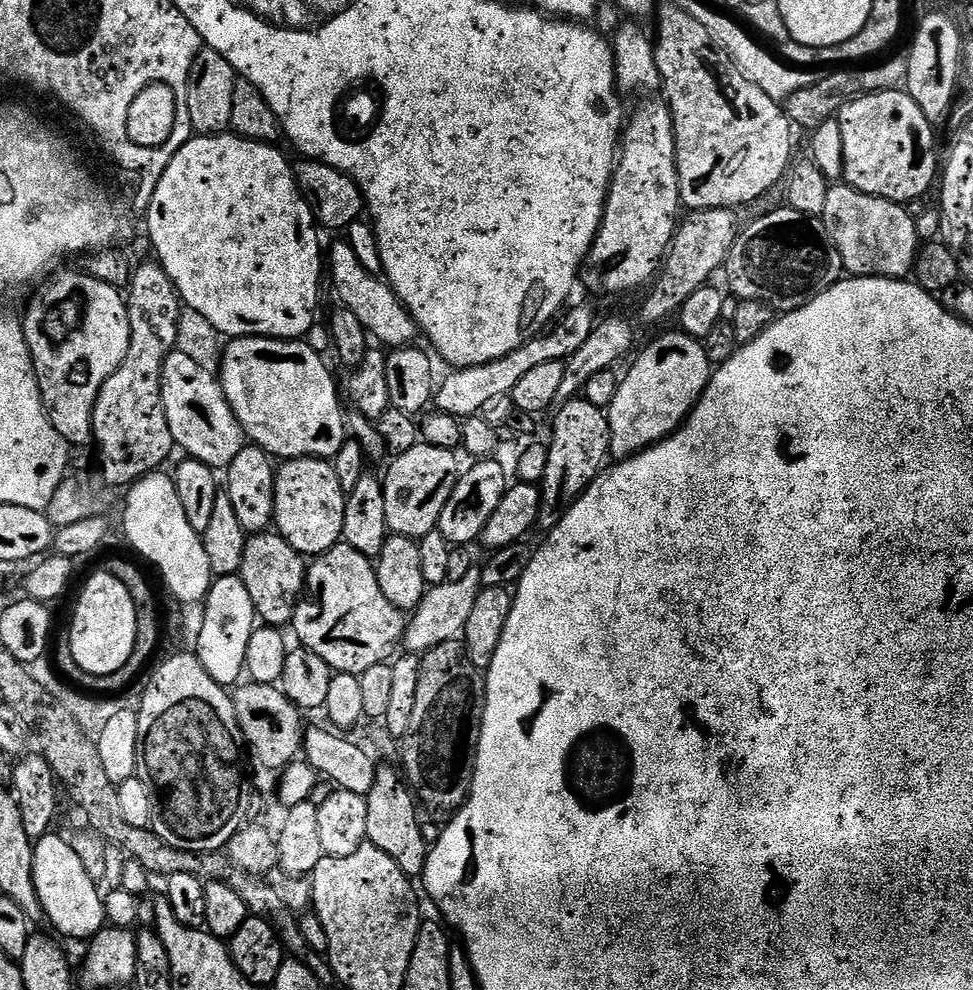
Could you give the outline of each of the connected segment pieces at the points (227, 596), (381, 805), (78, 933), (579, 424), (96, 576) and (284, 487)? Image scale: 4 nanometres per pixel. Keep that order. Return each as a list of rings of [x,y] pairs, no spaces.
[[[238,574],[217,577],[203,603],[204,623],[194,654],[199,658],[203,669],[210,674],[210,678],[214,678],[224,687],[233,687],[239,683],[244,674],[246,652],[258,624],[256,607],[247,592],[246,584]]]
[[[381,763],[376,769],[373,788],[366,795],[367,843],[378,846],[396,865],[409,876],[420,878],[424,875],[424,867],[428,862],[429,841],[424,841],[424,832],[420,829],[420,816],[416,813],[418,800],[405,777],[397,773],[390,765]]]
[[[49,834],[35,841],[34,886],[38,890],[47,923],[52,923],[62,935],[88,942],[105,927],[104,896],[101,890],[96,889],[99,888],[97,881],[86,874],[86,866],[82,866],[67,839]]]
[[[583,398],[568,400],[556,411],[552,440],[548,442],[546,471],[539,485],[540,508],[537,527],[549,532],[564,517],[570,506],[596,480],[609,459],[610,426],[605,409]]]
[[[107,570],[94,573],[85,582],[76,600],[76,609],[72,612],[72,629],[66,633],[72,660],[78,662],[86,674],[95,676],[122,670],[122,666],[130,662],[130,654],[134,654],[139,625],[136,603],[134,598],[130,598],[130,590]]]
[[[300,456],[296,460],[285,460],[276,469],[276,489],[274,490],[274,528],[279,536],[294,550],[305,558],[315,558],[334,545],[341,543],[344,531],[342,518],[344,517],[344,502],[346,494],[338,482],[338,474],[333,470],[327,459],[315,456]]]

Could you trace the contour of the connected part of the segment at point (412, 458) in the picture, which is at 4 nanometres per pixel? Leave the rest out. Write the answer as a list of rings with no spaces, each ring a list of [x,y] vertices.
[[[421,442],[391,461],[388,473],[382,476],[389,533],[419,538],[437,531],[442,510],[450,502],[450,494],[462,472],[456,455],[451,448]]]

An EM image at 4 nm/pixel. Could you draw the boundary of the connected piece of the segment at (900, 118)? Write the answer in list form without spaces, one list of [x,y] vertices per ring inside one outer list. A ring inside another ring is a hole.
[[[893,90],[893,91],[869,91],[867,94],[859,95],[857,98],[849,101],[843,109],[841,109],[838,119],[840,122],[840,129],[842,130],[842,154],[844,155],[844,175],[842,177],[843,183],[852,188],[856,188],[862,194],[874,195],[878,198],[892,200],[901,205],[907,205],[908,200],[916,200],[928,187],[932,184],[932,179],[937,179],[938,168],[936,172],[936,136],[932,133],[934,128],[933,121],[926,118],[926,114],[922,114],[922,110],[918,106],[918,102],[914,102],[914,98],[909,96],[907,91]]]

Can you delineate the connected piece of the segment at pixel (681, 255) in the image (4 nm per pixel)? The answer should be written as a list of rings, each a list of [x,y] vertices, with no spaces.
[[[709,208],[706,211],[691,211],[688,218],[681,221],[677,227],[677,232],[673,237],[669,250],[663,261],[658,277],[653,283],[652,294],[645,300],[641,310],[641,318],[648,324],[654,324],[666,319],[668,316],[672,317],[685,304],[686,299],[694,290],[703,287],[709,280],[707,280],[719,267],[720,269],[725,265],[728,259],[728,253],[731,252],[733,245],[736,242],[740,233],[740,225],[738,226],[739,216],[733,209],[728,208]]]

